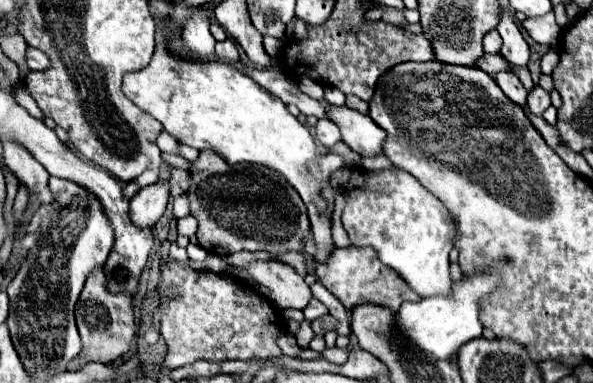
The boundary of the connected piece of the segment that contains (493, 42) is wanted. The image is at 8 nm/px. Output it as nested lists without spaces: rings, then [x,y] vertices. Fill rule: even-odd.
[[[490,31],[486,37],[484,37],[484,51],[486,53],[498,53],[502,47],[502,39],[498,35],[498,31]]]

